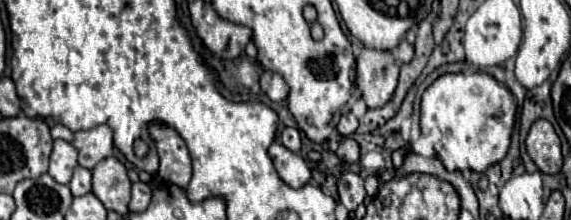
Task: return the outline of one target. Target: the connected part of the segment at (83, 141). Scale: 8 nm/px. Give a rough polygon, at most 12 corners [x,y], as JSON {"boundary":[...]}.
{"boundary":[[105,124],[75,132],[79,164],[91,170],[113,154]]}

